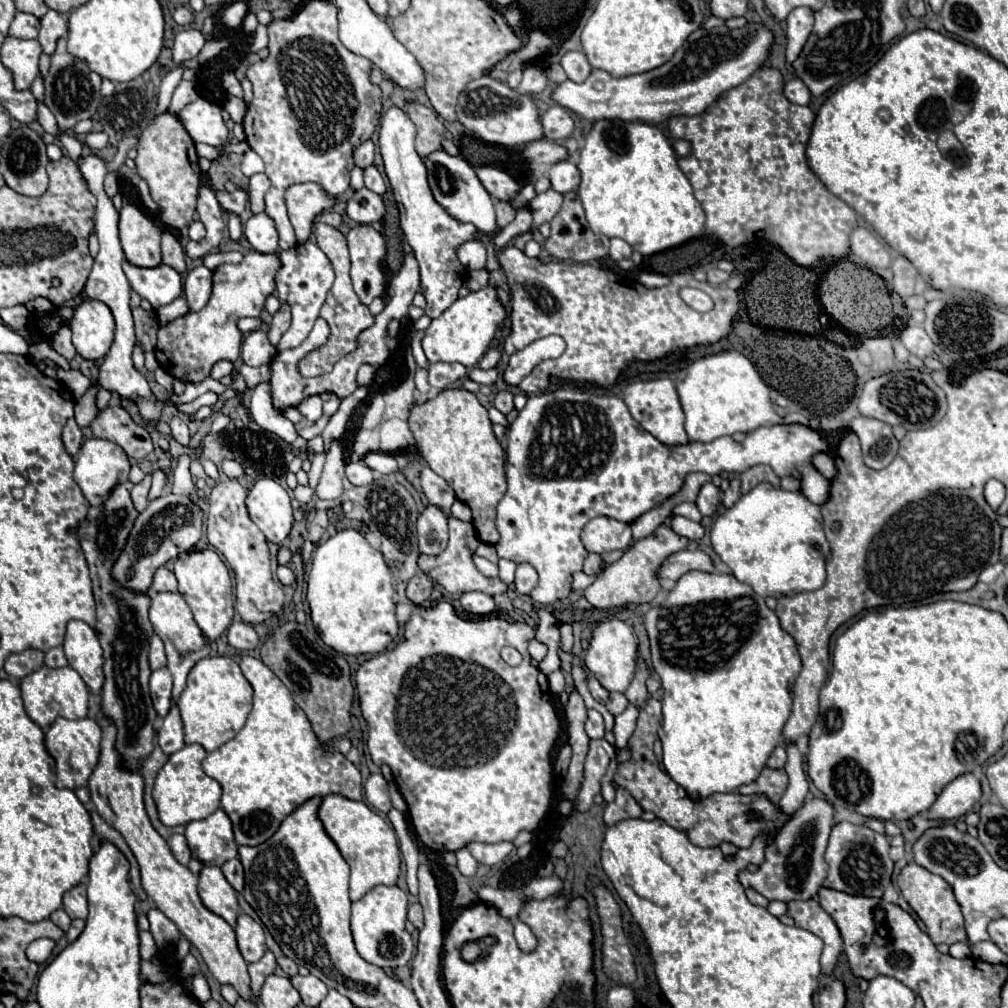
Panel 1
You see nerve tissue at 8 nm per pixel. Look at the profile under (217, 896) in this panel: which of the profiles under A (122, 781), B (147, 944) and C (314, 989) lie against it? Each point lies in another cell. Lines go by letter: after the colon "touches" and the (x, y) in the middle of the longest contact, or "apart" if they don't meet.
A: touches (209, 908)
B: apart
C: apart

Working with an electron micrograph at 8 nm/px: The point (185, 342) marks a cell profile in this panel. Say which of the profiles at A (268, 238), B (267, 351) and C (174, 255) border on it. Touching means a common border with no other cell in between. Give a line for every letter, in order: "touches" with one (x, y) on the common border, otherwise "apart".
A: touches (262, 252)
B: touches (241, 345)
C: apart

